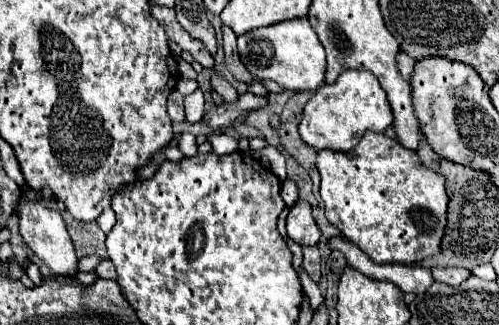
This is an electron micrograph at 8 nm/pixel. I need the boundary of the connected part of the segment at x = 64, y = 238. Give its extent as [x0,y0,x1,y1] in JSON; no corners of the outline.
[16,189,78,277]

